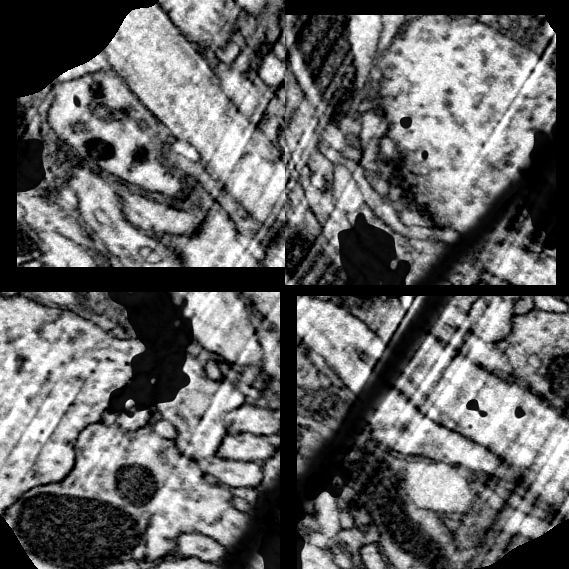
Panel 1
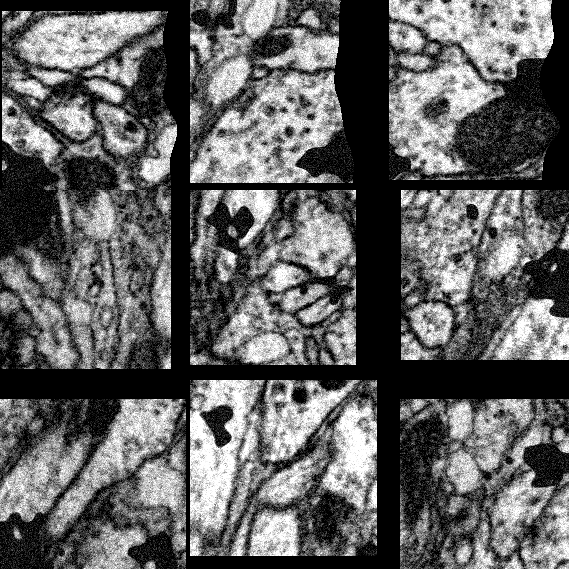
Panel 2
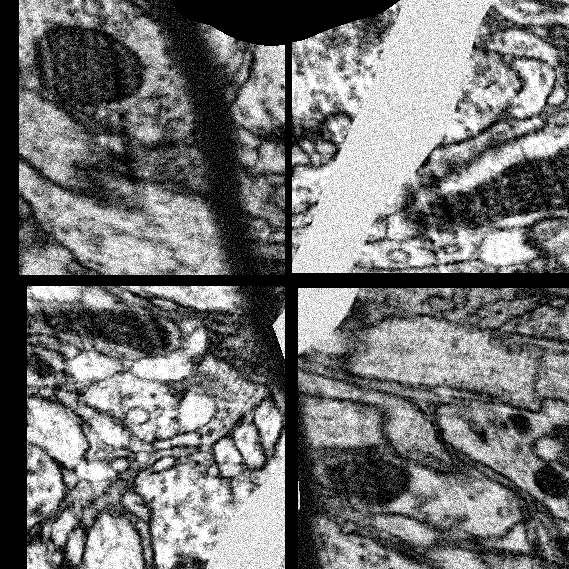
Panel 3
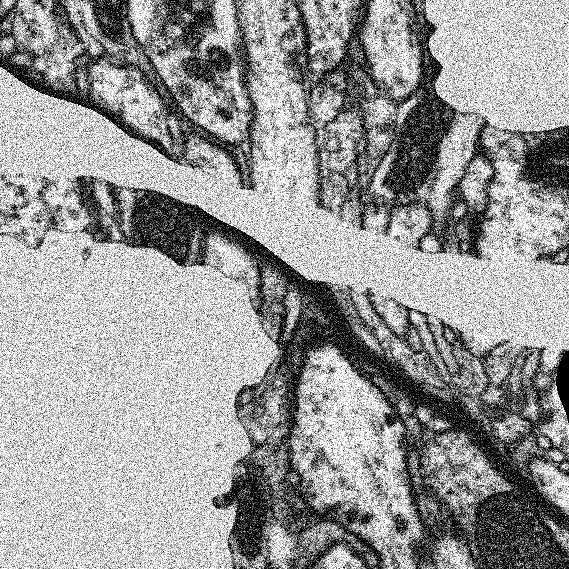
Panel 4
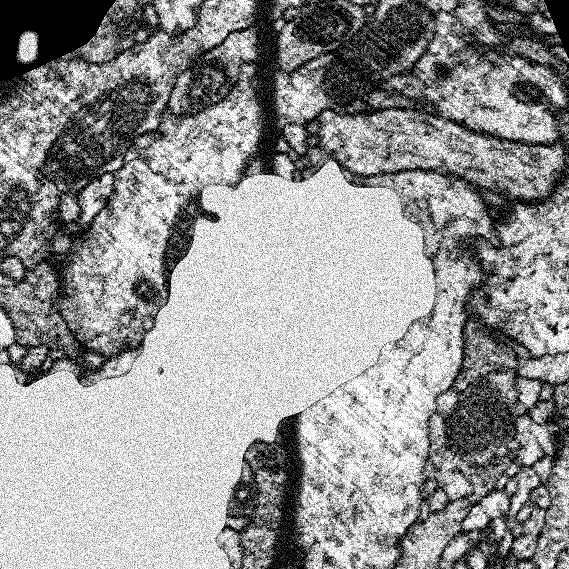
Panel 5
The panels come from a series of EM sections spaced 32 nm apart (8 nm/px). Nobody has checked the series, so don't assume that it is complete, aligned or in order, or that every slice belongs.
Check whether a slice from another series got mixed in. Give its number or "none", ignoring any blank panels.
5

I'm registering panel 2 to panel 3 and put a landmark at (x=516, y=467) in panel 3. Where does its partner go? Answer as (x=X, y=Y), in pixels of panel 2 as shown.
(x=321, y=404)

